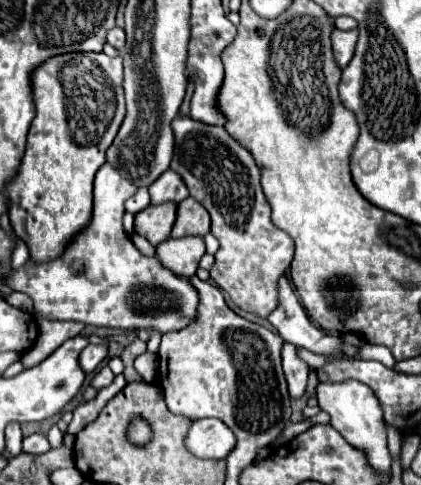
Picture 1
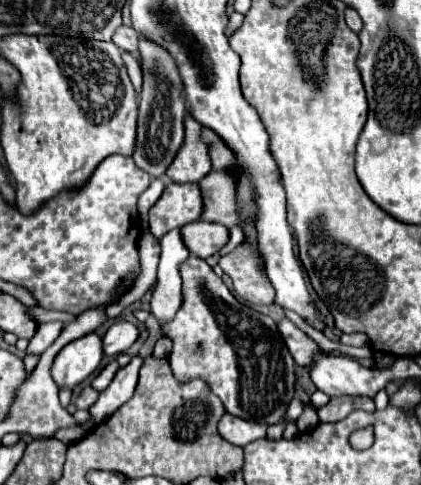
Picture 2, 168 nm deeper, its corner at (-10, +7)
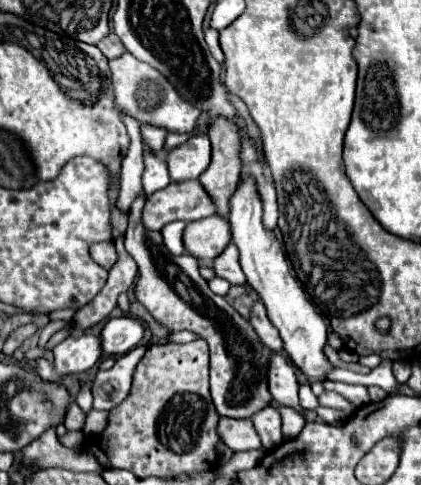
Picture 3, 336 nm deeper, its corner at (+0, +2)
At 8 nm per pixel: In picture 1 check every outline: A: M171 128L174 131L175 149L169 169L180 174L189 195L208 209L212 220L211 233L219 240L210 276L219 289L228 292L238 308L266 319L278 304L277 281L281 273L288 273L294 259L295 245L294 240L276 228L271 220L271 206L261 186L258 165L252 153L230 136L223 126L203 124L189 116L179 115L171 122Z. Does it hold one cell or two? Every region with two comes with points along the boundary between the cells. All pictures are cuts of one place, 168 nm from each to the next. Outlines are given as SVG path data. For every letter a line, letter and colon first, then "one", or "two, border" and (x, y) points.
A: one

